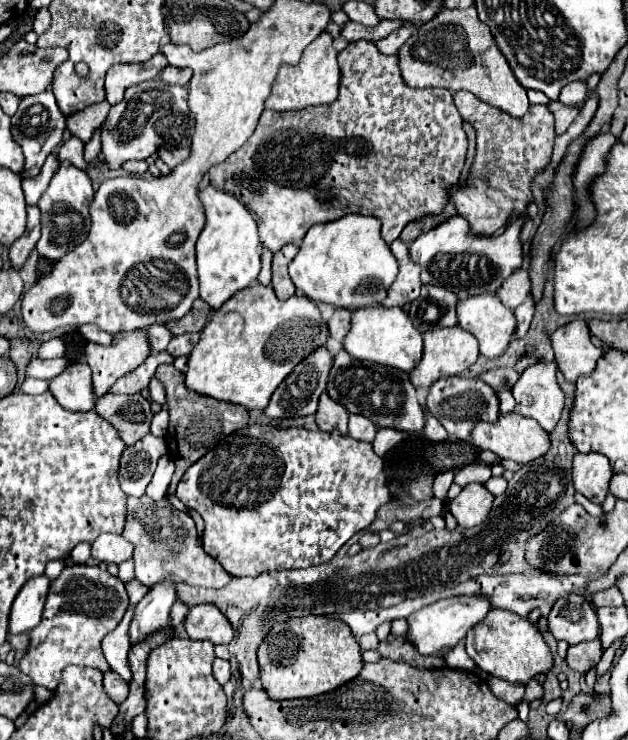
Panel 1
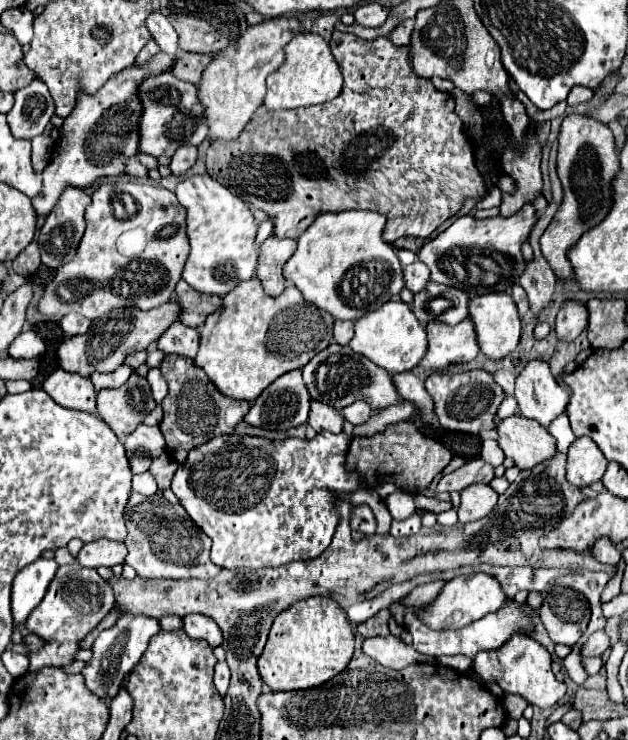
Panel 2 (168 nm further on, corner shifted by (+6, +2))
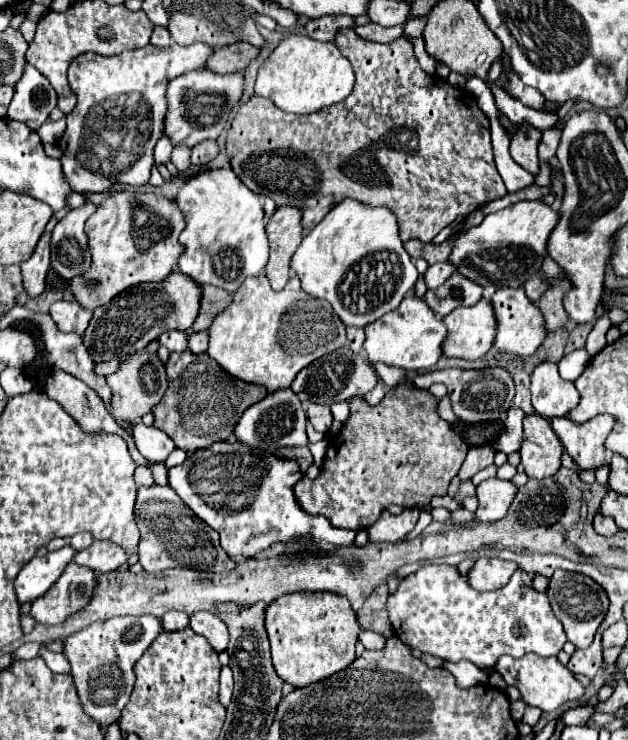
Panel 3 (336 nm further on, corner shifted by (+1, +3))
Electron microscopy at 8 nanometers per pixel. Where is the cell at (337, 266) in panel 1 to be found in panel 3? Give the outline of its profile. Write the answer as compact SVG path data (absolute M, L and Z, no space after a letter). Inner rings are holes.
M344 199L336 205L322 221L316 225L300 243L298 251L294 253L290 267L302 281L302 289L312 297L326 299L334 313L344 321L344 325L358 325L364 327L386 313L394 311L404 295L414 287L418 279L418 271L404 251L404 245L398 237L396 217L386 207L366 207L354 199Z

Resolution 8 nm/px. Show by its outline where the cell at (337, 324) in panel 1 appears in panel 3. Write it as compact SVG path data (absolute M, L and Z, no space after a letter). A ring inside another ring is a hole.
M348 327L348 345L352 351L360 353L364 343L364 329L362 327Z

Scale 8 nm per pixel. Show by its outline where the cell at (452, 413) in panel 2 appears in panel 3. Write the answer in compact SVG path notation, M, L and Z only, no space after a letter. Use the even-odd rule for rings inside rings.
M488 367L488 369L442 369L430 371L424 375L414 377L416 389L428 389L432 383L444 383L448 387L448 397L454 409L456 419L466 423L484 423L484 421L498 421L506 415L512 399L514 399L514 383L506 369L502 367Z

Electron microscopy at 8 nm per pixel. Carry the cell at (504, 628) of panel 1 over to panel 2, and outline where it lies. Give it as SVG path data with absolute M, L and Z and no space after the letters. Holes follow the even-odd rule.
M511 638L501 650L491 650L485 654L477 654L473 660L473 670L485 680L495 682L503 688L503 692L519 694L531 706L537 708L553 708L563 696L567 686L557 682L555 674L551 672L551 654L533 638Z

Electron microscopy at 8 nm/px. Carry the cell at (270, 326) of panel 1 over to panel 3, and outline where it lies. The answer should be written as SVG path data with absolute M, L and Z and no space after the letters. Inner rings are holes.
M264 275L258 277L248 277L240 289L234 293L234 301L212 321L210 329L210 345L208 345L208 355L226 369L232 377L238 377L240 381L250 381L252 385L262 385L270 393L282 387L290 387L298 371L318 357L340 349L346 343L346 327L344 323L334 315L332 307L328 301L322 299L312 299L308 293L300 289L298 277L292 277L282 291L272 291L270 283Z

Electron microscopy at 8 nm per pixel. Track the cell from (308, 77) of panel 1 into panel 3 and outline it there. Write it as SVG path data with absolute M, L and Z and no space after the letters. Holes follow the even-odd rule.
M306 35L286 37L262 63L256 79L256 95L270 99L286 113L312 113L344 101L354 85L350 61L334 43L322 43Z

